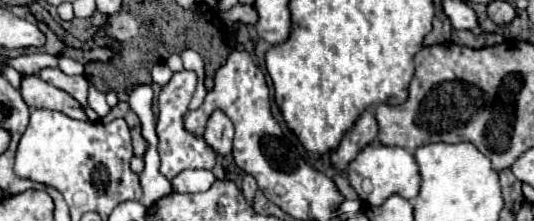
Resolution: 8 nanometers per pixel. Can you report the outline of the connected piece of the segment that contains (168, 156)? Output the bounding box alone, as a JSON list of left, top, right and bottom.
[156,71,216,181]

